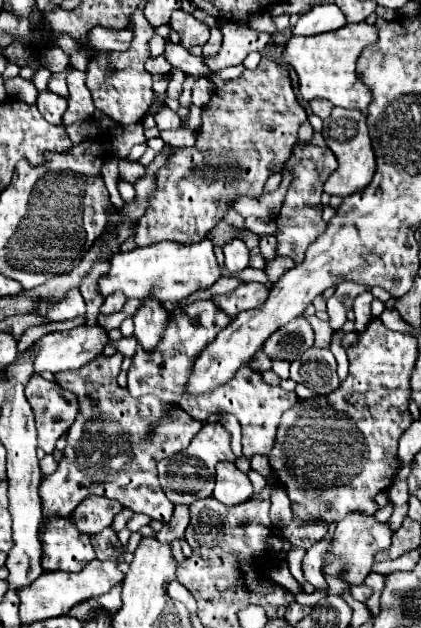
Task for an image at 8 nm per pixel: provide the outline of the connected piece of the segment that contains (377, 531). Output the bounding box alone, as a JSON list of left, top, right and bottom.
[330,513,392,585]

